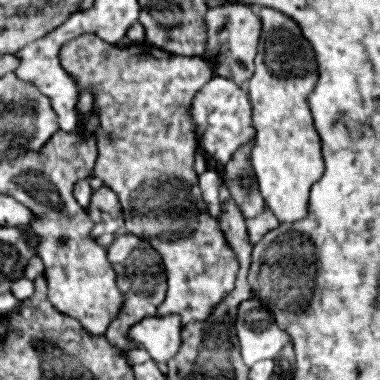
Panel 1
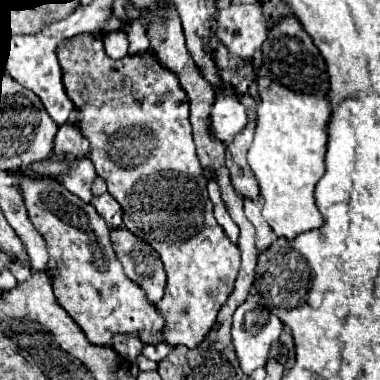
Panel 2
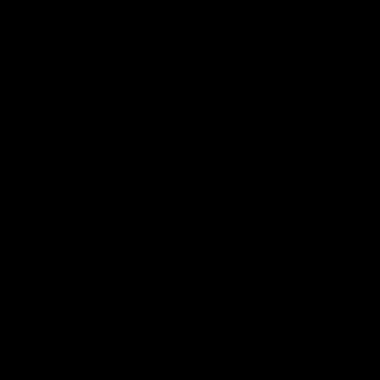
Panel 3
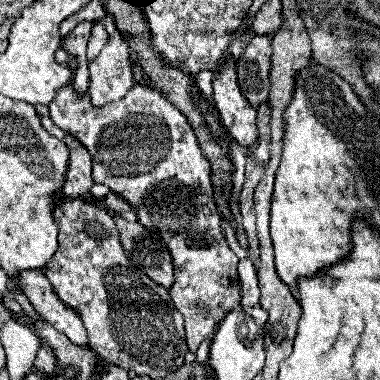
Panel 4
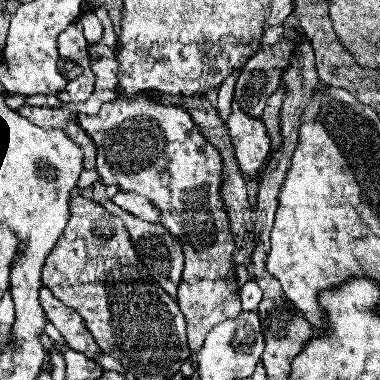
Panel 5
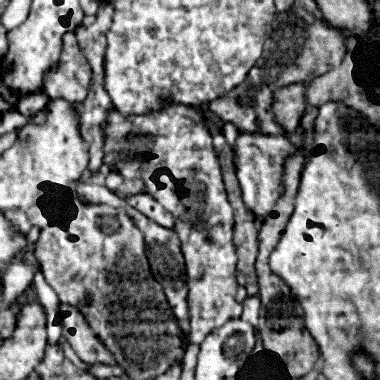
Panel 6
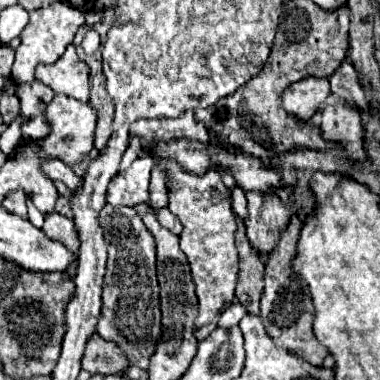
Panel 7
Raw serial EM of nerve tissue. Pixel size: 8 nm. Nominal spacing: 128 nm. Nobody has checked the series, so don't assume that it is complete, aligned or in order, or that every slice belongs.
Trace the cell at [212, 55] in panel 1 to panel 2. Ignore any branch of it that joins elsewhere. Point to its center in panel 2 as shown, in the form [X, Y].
[242, 29]

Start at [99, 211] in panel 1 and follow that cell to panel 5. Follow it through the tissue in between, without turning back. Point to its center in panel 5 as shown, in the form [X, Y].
[137, 206]

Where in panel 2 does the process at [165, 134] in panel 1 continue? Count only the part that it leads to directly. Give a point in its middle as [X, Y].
[132, 109]

